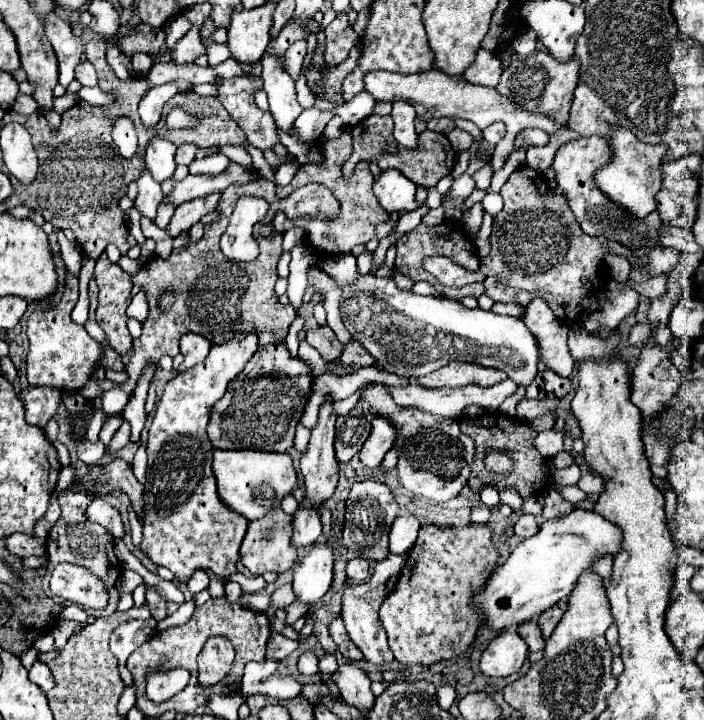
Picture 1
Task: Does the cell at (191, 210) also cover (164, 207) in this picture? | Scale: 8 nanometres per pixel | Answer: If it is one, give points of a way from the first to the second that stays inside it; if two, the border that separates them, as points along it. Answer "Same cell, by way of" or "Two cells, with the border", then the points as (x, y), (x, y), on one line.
Two cells, with the border (166, 229), (166, 227), (168, 227), (168, 223), (170, 223), (170, 219), (172, 219), (172, 215), (174, 215), (174, 211), (176, 211), (175, 206)

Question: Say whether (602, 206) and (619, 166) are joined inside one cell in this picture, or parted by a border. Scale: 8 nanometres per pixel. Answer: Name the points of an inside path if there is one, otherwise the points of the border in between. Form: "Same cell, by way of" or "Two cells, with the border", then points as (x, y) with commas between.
Two cells, with the border (595, 174), (594, 179), (599, 190), (602, 190), (603, 194), (606, 194), (607, 198), (611, 199), (611, 202), (618, 203), (623, 209)

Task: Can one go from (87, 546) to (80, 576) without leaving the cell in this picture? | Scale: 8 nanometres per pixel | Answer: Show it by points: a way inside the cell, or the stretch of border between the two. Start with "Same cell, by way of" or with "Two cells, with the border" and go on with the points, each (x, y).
Two cells, with the border (52, 571), (56, 568), (56, 565), (65, 562), (74, 565), (79, 565), (80, 567), (86, 567), (86, 569), (92, 571)

